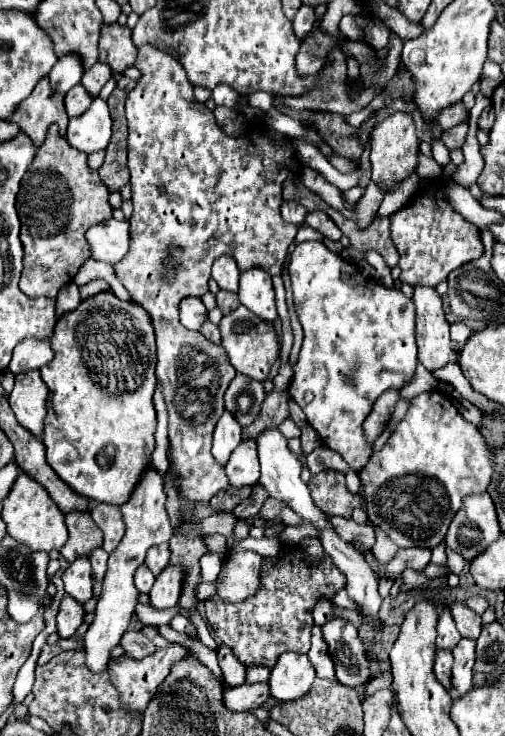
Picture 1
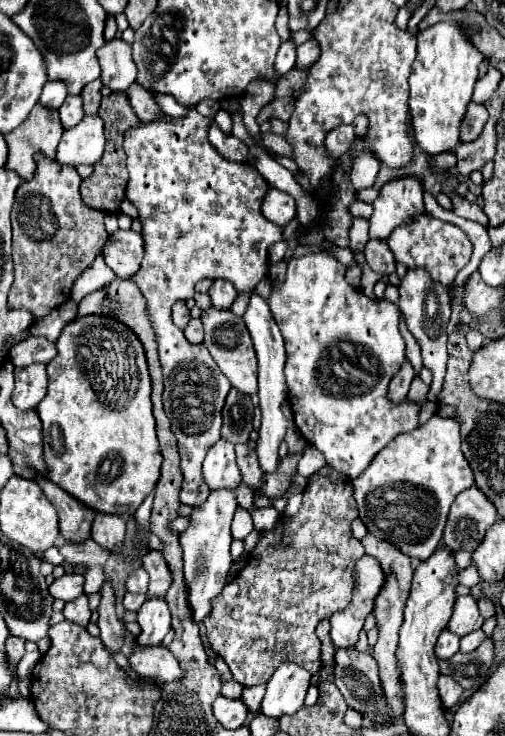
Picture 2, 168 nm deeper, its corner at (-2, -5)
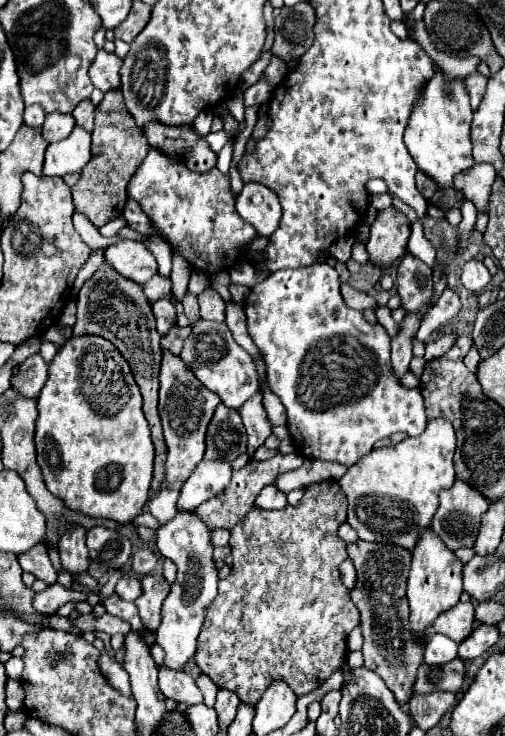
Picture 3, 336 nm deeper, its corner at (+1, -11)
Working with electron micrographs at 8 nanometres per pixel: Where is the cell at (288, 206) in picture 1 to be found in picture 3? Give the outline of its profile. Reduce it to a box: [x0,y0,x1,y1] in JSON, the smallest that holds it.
[236,183,282,237]

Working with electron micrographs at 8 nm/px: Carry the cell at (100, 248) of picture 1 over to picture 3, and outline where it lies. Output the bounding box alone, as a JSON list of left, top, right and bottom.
[106,241,156,285]

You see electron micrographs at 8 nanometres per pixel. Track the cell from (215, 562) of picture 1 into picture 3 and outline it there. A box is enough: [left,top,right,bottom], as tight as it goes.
[156,511,220,669]

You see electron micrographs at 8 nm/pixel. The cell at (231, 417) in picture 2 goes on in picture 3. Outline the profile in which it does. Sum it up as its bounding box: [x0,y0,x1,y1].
[204,403,246,461]

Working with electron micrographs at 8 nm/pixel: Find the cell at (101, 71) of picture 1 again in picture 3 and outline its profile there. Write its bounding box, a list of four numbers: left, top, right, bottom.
[72,99,94,131]

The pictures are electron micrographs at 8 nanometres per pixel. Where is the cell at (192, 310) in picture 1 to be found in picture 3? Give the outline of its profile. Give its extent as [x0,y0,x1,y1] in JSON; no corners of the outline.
[152,299,176,335]

